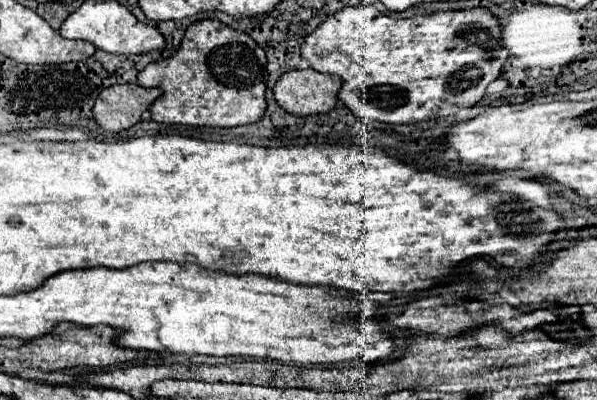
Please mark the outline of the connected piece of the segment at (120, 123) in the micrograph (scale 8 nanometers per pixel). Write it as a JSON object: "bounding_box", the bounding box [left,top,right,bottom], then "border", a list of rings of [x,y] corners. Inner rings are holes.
{"bounding_box":[92,84,162,132],"border":[[[120,84],[104,88],[92,108],[96,124],[108,132],[120,132],[142,120],[142,114],[162,94],[160,88],[144,88],[140,84]]]}

